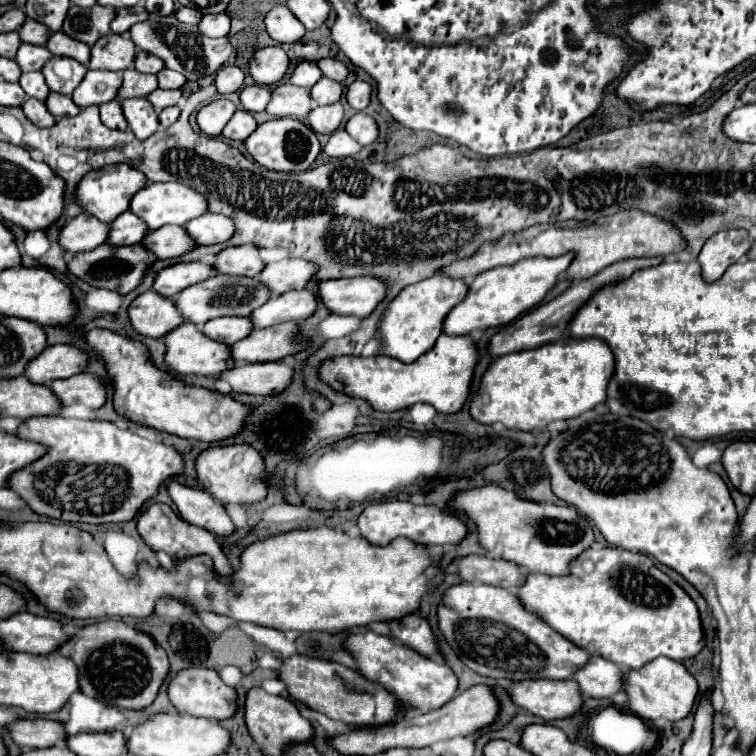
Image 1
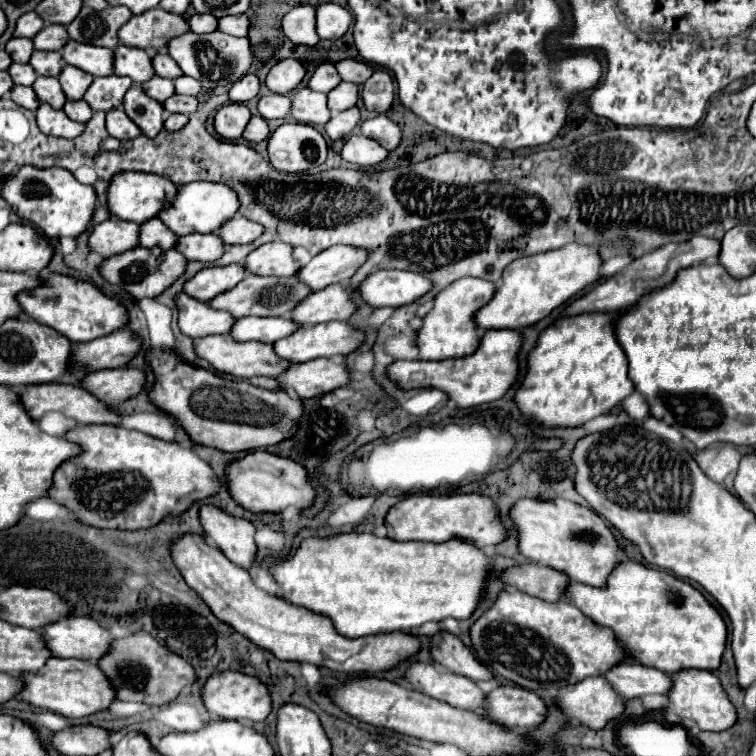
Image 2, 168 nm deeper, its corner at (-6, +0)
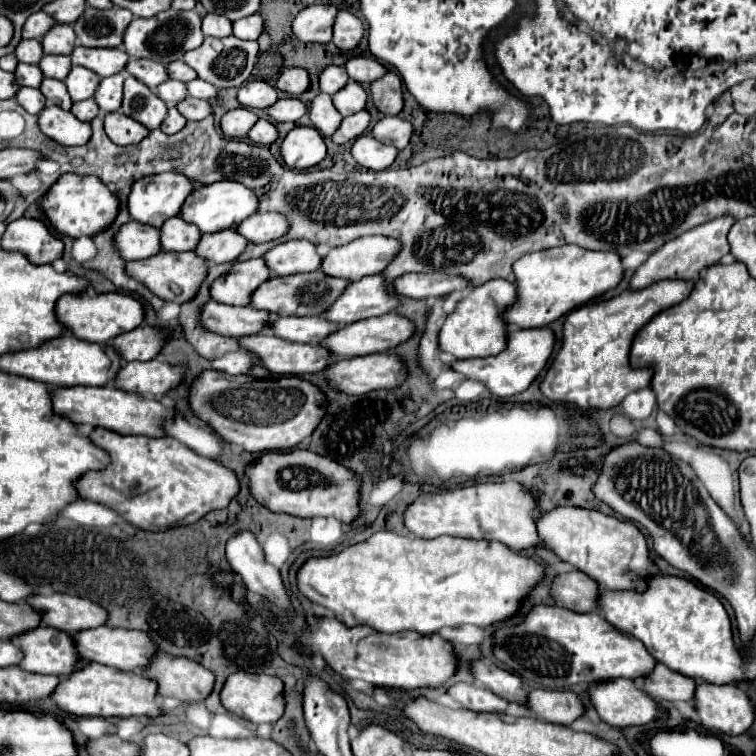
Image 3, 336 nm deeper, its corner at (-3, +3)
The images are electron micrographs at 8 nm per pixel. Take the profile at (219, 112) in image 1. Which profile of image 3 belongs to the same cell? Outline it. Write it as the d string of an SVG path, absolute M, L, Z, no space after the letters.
M237 107L237 109L231 109L227 111L223 117L221 117L221 129L227 137L247 137L249 129L257 123L259 115L251 109L245 109L245 107Z

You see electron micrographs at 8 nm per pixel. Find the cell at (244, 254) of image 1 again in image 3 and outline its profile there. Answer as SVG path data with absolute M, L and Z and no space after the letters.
M285 241L275 245L263 255L273 275L293 275L303 271L317 271L321 257L315 253L315 245L309 241Z

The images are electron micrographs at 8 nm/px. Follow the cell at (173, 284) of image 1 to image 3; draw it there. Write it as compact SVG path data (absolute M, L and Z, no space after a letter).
M263 259L237 261L231 271L219 275L211 285L211 299L227 305L249 305L251 293L267 281L271 271L263 263Z

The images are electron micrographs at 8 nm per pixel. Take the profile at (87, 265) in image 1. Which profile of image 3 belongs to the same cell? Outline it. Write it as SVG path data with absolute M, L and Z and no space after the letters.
M193 251L157 253L157 257L147 257L145 261L129 261L125 265L125 273L129 273L129 277L141 281L159 299L173 301L173 303L185 303L197 293L203 277L207 273L207 263L201 257L197 257Z

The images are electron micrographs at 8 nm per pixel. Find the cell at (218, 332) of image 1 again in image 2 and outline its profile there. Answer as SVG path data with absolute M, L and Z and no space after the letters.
M240 318L238 324L232 328L234 340L258 340L258 342L270 342L292 336L300 324L296 324L290 318Z

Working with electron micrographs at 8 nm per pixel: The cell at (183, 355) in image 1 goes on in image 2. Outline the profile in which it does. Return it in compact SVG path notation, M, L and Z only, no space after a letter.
M224 334L224 336L208 336L208 338L200 340L196 344L196 352L204 360L208 360L216 372L230 374L230 376L236 376L236 378L252 378L252 376L276 378L276 376L280 376L280 372L286 372L292 366L290 360L284 360L284 358L276 356L272 344L264 344L264 342L236 342L228 334Z

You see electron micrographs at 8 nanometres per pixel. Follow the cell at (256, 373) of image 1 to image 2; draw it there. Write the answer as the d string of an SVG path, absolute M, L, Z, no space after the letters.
M316 358L310 362L290 366L280 378L284 390L296 392L300 398L314 398L334 392L350 382L346 358Z

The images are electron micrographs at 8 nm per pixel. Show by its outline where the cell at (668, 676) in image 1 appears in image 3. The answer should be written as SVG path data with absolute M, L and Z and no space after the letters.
M697 679L693 703L699 725L717 733L741 735L755 719L753 703L747 699L743 689L731 683L713 685Z

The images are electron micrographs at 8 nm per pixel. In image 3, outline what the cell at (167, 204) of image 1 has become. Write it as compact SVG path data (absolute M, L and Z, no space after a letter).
M217 181L209 185L199 185L193 189L193 193L185 199L185 205L181 207L179 217L183 221L189 221L201 229L201 233L215 233L223 229L235 229L243 219L253 215L257 209L257 197L251 189L245 189L245 185L237 181Z

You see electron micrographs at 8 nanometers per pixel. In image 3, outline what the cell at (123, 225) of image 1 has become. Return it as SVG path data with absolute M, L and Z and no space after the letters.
M171 217L161 225L161 251L193 251L201 231L179 217Z

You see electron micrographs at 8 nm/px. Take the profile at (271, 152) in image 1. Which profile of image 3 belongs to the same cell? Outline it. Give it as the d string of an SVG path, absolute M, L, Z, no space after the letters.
M297 125L281 141L281 159L291 169L309 169L327 155L323 137L313 127Z

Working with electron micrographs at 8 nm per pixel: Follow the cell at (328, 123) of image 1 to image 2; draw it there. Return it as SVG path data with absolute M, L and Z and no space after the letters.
M350 108L348 112L340 112L340 114L332 116L332 120L324 126L324 130L330 136L330 140L344 140L346 136L350 136L354 132L358 122L360 122L360 110Z

